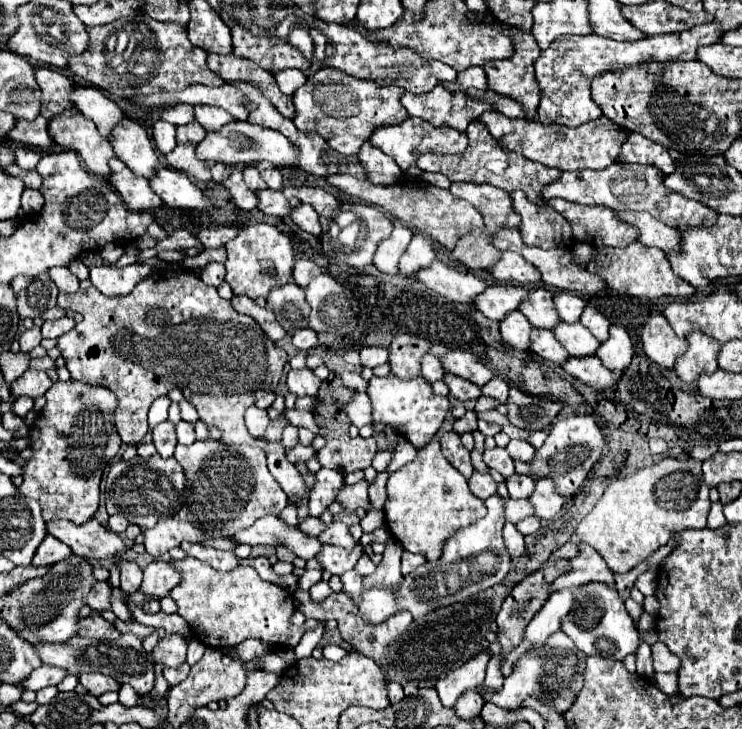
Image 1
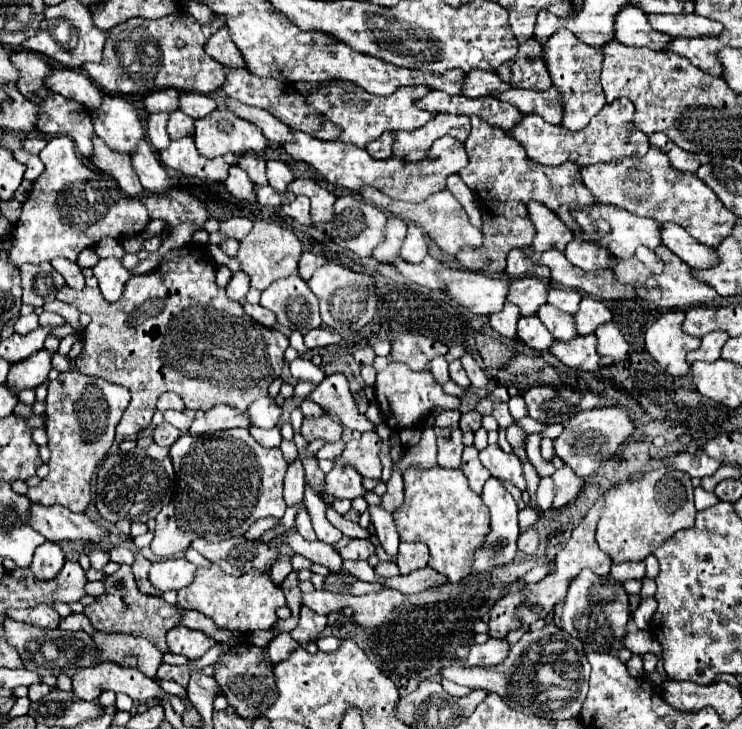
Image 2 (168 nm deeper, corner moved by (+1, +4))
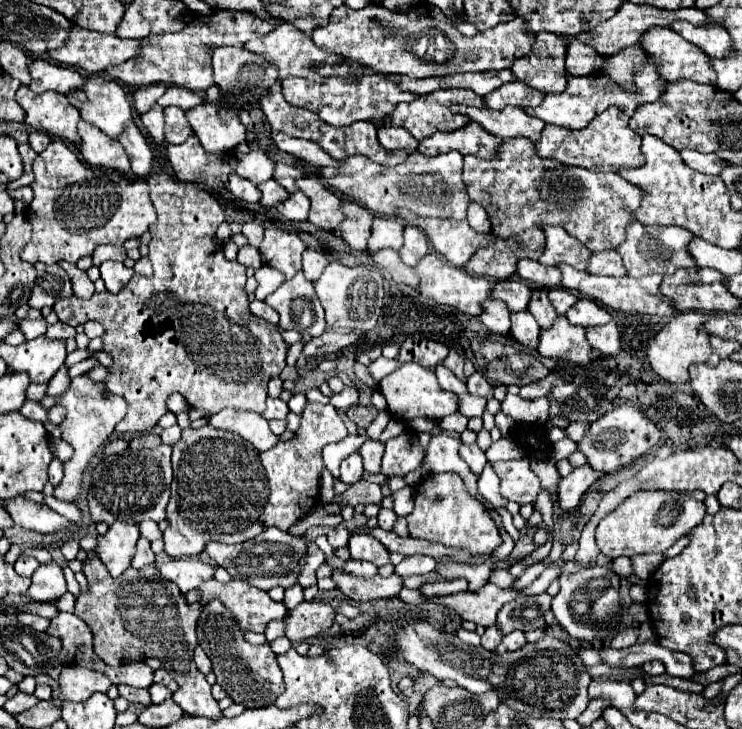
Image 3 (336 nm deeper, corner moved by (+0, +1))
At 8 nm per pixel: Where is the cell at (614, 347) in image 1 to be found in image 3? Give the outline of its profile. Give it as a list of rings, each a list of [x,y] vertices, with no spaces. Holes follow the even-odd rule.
[[[609,321],[605,325],[597,325],[597,327],[587,327],[585,329],[585,337],[589,341],[589,345],[603,357],[615,355],[621,351],[621,339],[619,339],[619,329],[615,321]]]

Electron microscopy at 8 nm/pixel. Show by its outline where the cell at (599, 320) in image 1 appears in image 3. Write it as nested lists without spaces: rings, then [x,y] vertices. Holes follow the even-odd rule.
[[[579,299],[569,311],[567,311],[567,319],[573,325],[581,325],[581,327],[591,327],[591,325],[603,325],[607,321],[611,321],[611,315],[605,307],[597,305],[591,299]]]

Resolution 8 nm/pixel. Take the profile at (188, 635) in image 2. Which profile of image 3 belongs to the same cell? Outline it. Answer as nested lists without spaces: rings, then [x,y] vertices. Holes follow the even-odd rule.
[[[201,647],[195,649],[195,663],[197,663],[197,669],[199,669],[203,675],[207,675],[207,673],[211,671],[211,661],[209,661],[209,657],[203,653]]]

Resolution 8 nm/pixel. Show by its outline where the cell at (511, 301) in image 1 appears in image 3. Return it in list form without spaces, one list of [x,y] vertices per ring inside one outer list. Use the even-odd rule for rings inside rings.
[[[435,253],[425,255],[413,269],[415,269],[415,273],[419,273],[417,291],[423,297],[433,299],[433,301],[437,301],[441,305],[455,307],[455,309],[463,311],[465,315],[479,315],[481,313],[481,301],[489,299],[489,291],[493,287],[493,283],[489,279],[477,277],[477,275],[469,275],[465,269],[449,265],[445,259],[437,257]]]

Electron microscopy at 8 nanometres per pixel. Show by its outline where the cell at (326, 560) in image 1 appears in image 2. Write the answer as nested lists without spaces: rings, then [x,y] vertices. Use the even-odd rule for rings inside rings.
[[[350,540],[348,546],[338,550],[342,560],[368,560],[370,554],[374,554],[372,540]]]

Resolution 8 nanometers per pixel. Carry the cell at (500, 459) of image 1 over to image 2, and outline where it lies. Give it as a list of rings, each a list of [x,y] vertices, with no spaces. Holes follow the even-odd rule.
[[[488,446],[480,452],[480,460],[490,470],[492,476],[512,482],[518,490],[526,488],[526,482],[522,476],[522,464],[518,456],[506,454],[500,446]]]

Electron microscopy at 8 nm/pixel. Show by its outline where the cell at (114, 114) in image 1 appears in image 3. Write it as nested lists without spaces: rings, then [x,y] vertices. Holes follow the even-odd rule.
[[[35,59],[35,61],[31,61],[29,73],[31,73],[29,87],[35,93],[43,93],[43,91],[67,93],[69,89],[75,89],[75,87],[83,85],[81,73],[77,73],[75,69],[65,67],[65,65],[49,63],[47,59]]]

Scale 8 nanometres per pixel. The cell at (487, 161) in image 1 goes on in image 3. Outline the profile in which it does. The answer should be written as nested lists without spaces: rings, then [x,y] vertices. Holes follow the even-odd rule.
[[[523,137],[505,139],[505,143],[499,149],[499,157],[493,161],[467,155],[463,181],[467,187],[469,199],[473,203],[479,203],[487,211],[493,225],[493,233],[497,237],[507,239],[507,237],[521,235],[525,229],[531,229],[531,227],[543,229],[545,225],[559,225],[595,253],[603,249],[617,249],[625,241],[625,227],[631,221],[635,221],[635,211],[639,209],[643,199],[643,191],[637,185],[631,185],[629,181],[619,177],[617,173],[595,173],[589,169],[569,167],[569,165],[561,165],[559,161],[537,157],[535,145]]]

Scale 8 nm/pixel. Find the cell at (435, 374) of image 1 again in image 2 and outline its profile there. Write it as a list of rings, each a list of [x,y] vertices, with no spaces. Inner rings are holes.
[[[444,356],[434,358],[434,360],[428,364],[428,370],[432,372],[432,376],[436,378],[438,384],[444,384],[444,382],[450,380],[450,378],[448,378],[448,362],[444,360]]]

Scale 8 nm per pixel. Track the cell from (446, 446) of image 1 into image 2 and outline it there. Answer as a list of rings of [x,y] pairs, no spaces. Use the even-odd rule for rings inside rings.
[[[456,428],[448,436],[438,436],[438,464],[444,468],[460,468],[462,430]]]

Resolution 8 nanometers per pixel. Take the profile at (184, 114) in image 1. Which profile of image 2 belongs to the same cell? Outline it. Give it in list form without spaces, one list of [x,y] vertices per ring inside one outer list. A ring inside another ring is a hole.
[[[158,90],[146,96],[144,106],[148,112],[174,112],[178,110],[178,90]]]

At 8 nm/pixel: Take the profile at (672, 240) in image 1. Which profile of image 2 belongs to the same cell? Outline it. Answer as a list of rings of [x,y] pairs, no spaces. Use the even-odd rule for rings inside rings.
[[[674,222],[660,224],[660,236],[662,236],[662,244],[668,246],[690,268],[708,268],[718,262],[718,258],[710,246],[700,244],[682,226],[678,226]]]

